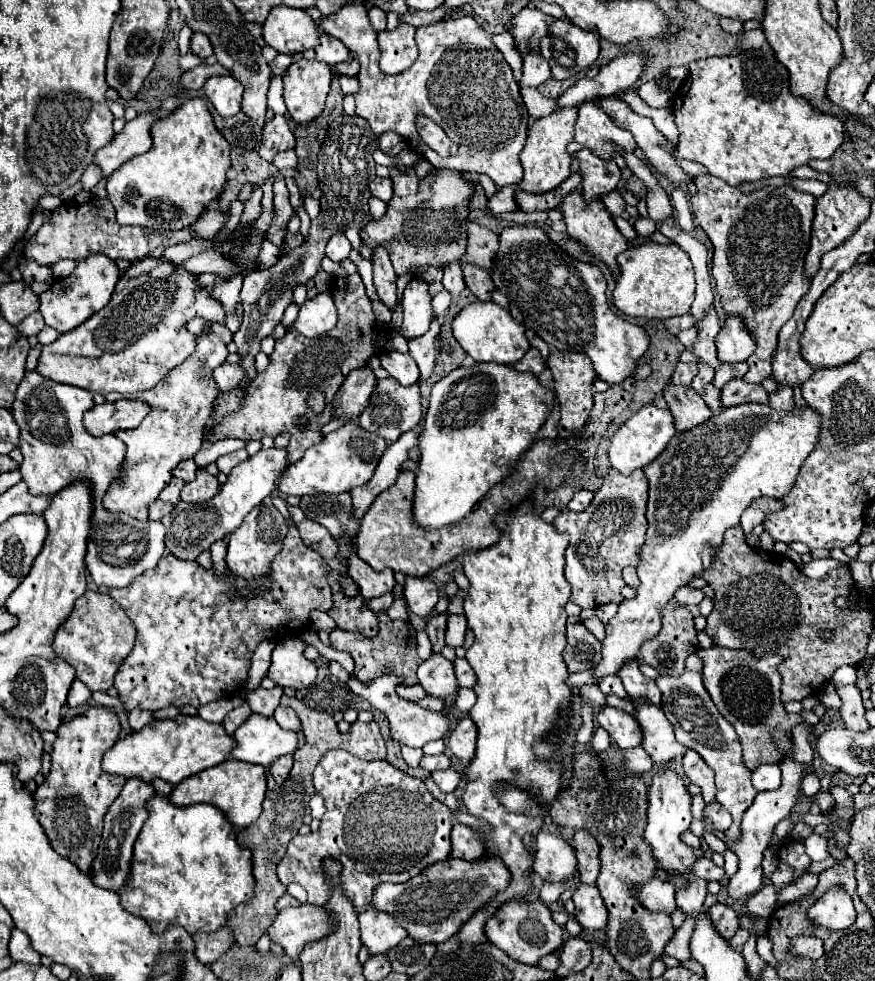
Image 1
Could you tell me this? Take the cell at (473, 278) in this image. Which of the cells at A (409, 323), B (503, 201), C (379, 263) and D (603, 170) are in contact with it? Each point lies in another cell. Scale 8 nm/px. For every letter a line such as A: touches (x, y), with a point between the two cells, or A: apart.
A: apart
B: apart
C: apart
D: apart

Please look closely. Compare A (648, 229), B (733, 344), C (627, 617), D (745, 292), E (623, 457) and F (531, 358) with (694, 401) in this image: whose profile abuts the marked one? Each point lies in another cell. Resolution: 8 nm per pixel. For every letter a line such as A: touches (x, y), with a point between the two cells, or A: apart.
A: apart
B: apart
C: touches (694, 426)
D: apart
E: touches (672, 418)
F: apart

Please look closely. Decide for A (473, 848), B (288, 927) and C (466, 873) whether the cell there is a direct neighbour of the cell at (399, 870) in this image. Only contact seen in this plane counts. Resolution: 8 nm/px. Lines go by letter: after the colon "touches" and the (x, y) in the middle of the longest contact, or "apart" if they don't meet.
A: touches (450, 841)
B: touches (314, 904)
C: touches (407, 880)

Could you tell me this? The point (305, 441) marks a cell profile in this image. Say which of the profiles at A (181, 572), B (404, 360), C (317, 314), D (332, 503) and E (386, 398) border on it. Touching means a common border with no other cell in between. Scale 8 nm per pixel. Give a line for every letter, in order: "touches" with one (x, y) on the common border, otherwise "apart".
A: apart
B: touches (385, 352)
C: touches (325, 332)
D: apart
E: apart

